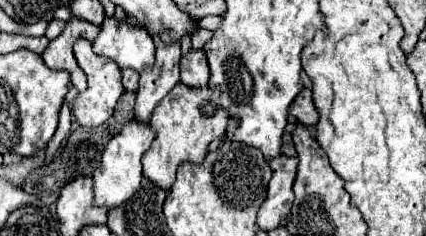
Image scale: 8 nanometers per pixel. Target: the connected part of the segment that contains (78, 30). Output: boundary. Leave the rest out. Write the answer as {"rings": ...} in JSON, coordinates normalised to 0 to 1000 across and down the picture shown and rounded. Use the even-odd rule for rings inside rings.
{"rings":[[[164,76],[164,85],[155,93],[155,127],[150,127],[136,161],[127,161],[127,169],[113,186],[113,203],[99,220],[103,271],[108,271],[113,288],[164,305],[169,356],[178,364],[183,390],[202,381],[202,322],[197,322],[197,305],[188,297],[188,280],[178,271],[178,246],[174,246],[174,220],[169,220],[174,178],[178,178],[188,153],[218,178],[235,127],[235,110],[192,93],[192,85],[183,85],[183,76]]]}

